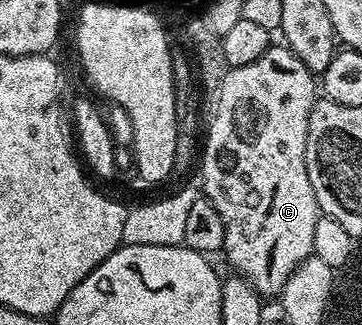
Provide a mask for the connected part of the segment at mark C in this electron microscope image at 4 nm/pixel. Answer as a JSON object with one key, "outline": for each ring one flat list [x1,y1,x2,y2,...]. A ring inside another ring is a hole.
{"outline":[[285,45,268,46,262,58,250,63,245,67,233,67,227,72,217,90,219,104,215,107,215,116,211,119,211,128,206,128,205,142,201,147,201,167,203,163,203,185,201,191,205,198,217,209,221,221,225,225,224,243,222,254,227,254,231,267,236,276,245,279,247,284,260,296,275,297,282,292,283,288,291,281,292,275,303,266,306,259,313,255,313,232,317,230,317,221,321,217,317,197,313,193,313,185,309,185,309,173,305,165,305,145,309,133,309,115,317,102,317,79,316,76,291,52]]}

